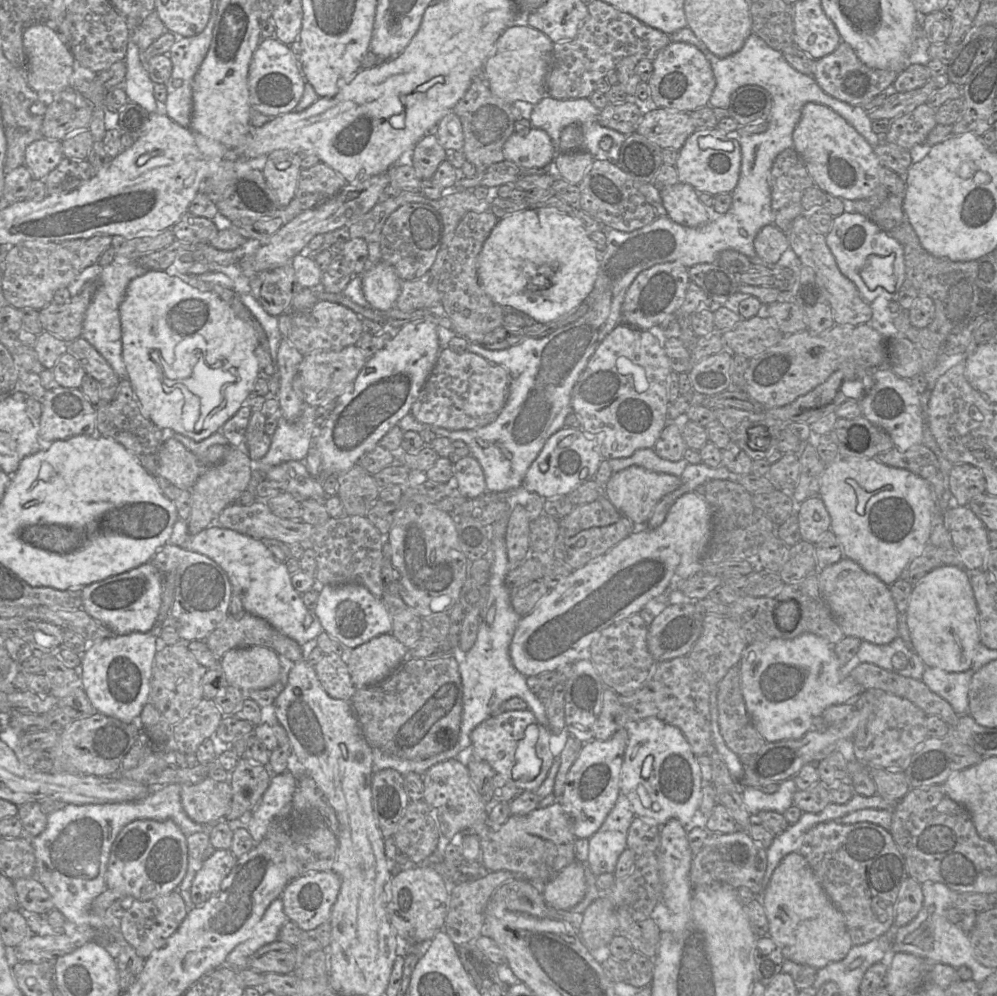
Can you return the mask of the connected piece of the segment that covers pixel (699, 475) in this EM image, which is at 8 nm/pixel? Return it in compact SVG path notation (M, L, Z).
M687 464L680 476L681 485L675 491L668 493L670 500L676 500L680 494L695 491L702 484L710 480L728 480L731 472L724 466L717 468L700 464Z

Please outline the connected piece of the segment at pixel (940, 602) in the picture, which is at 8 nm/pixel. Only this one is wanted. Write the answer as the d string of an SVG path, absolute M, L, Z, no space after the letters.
M942 564L925 575L913 587L906 623L925 668L937 667L953 673L970 669L975 648L981 642L978 606L968 571L963 567Z

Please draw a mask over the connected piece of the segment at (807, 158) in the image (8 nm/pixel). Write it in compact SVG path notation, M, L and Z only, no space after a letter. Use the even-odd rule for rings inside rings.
M807 103L793 132L793 148L804 161L815 185L843 200L869 197L880 184L882 167L872 146L853 126L828 106Z

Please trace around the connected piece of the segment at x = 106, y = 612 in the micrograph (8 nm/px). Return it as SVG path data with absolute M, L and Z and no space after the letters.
M148 562L138 568L93 583L82 589L82 609L107 626L114 635L147 633L158 618L162 603L163 581L158 569Z

